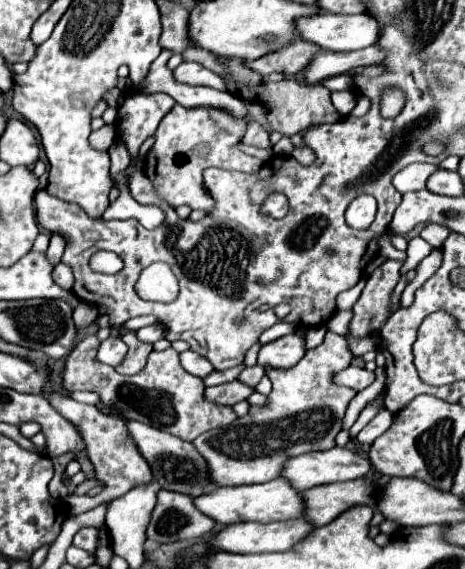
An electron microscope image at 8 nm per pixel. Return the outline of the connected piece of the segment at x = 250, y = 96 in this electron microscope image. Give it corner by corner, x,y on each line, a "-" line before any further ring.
186,48
182,52
186,62
198,62
202,66
206,66
208,70
216,72
218,76
224,78
228,92
238,94
244,100
250,100
254,104
260,104
264,108
266,118
270,120
270,130
280,132
280,134
298,134
308,130
310,126
318,126
318,124
326,124
326,122
338,122
340,114
336,112
336,108
330,102
330,90
324,84
314,84
314,86
306,86
300,80
282,80
282,82
262,82
260,86
248,86
244,82
238,82
232,78
232,74
228,72
228,66
222,64
214,54
206,52
206,50
198,50
198,48

